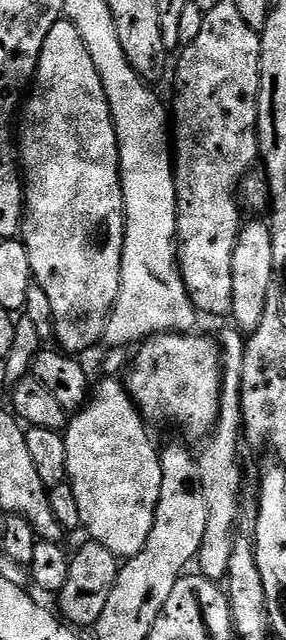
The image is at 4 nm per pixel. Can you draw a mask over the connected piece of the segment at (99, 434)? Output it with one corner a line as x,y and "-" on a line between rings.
104,377
104,382
96,381
93,386
93,397
88,401
82,410
78,411
68,421
65,431
65,456
67,457
67,481
73,488
73,496
77,496
77,508
81,508
82,529
87,530
86,537
97,544
105,544
109,552
113,552
120,560
126,560
137,556
145,548
145,540
149,540
149,532
153,532
153,520
157,512
157,500
161,496
161,450
155,447
155,442
151,439
151,434
147,431
148,423
139,412
138,406
127,392
127,387
118,377

